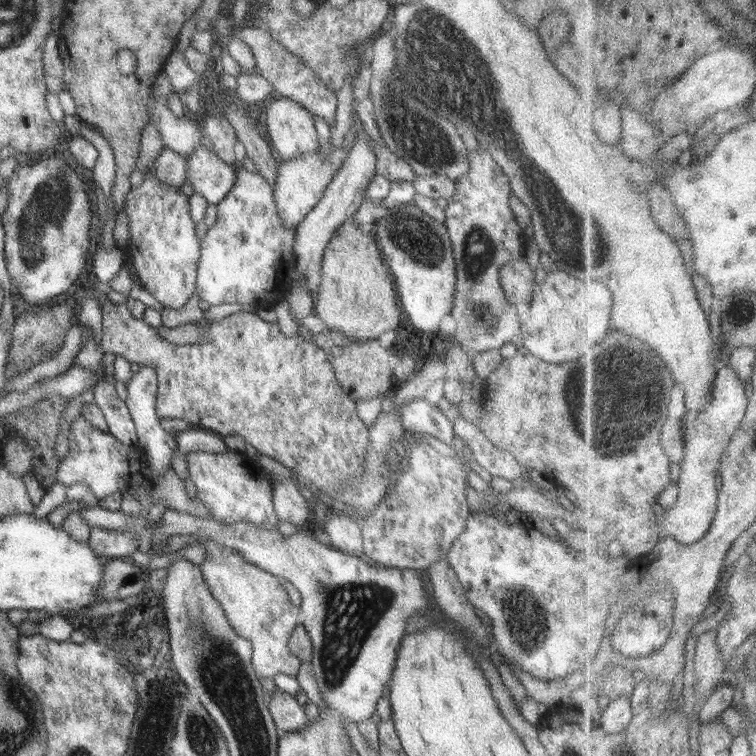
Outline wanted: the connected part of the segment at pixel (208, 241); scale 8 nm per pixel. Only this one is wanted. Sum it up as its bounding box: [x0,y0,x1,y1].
[196,167,296,307]

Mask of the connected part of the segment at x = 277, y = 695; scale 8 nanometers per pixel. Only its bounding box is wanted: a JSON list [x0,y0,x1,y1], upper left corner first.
[267,689,310,733]

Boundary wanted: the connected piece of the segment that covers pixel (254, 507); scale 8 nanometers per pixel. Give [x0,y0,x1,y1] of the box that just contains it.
[186,450,279,530]

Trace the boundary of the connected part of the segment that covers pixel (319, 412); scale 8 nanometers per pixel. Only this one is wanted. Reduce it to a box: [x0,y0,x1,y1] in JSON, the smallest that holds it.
[74,297,370,508]

